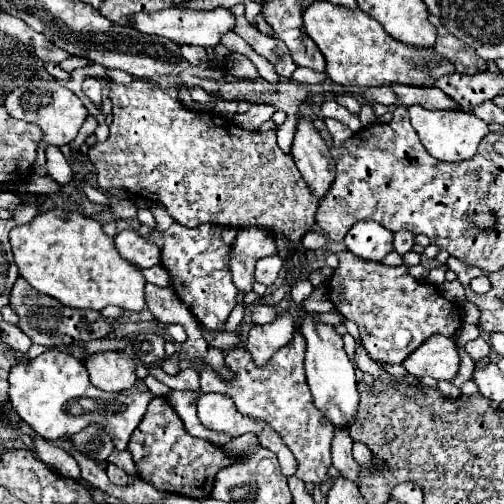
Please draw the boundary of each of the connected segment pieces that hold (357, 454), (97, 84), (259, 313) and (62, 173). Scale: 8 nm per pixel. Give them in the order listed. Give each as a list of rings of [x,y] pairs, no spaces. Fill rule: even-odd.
[[[355,442],[355,444],[353,444],[353,458],[355,458],[361,466],[371,466],[373,454],[371,454],[371,450],[369,450],[365,444]]]
[[[87,78],[83,82],[83,94],[95,104],[101,104],[101,78]]]
[[[257,304],[253,308],[253,324],[273,322],[275,316],[277,316],[277,308],[271,308],[271,306],[265,306],[265,304]]]
[[[47,146],[47,174],[59,182],[59,184],[67,184],[71,182],[71,166],[67,164],[67,158],[61,154],[61,150],[57,146]]]

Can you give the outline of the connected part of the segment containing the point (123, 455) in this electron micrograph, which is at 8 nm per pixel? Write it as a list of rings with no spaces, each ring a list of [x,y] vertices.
[[[113,450],[111,456],[107,458],[107,462],[123,468],[123,470],[125,470],[127,474],[131,474],[131,476],[137,476],[137,474],[135,474],[135,464],[133,464],[131,454],[129,454],[127,450],[123,450],[123,452],[121,452],[121,450]]]

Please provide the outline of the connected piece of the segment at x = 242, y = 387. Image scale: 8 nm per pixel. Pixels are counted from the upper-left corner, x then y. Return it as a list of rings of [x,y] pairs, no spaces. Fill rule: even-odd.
[[[297,332],[295,338],[287,346],[279,348],[263,368],[257,366],[251,354],[242,349],[244,348],[227,350],[225,366],[229,366],[229,370],[233,372],[231,380],[223,380],[217,372],[213,372],[211,366],[205,364],[201,372],[201,390],[223,392],[231,396],[239,412],[251,418],[261,418],[275,432],[279,432],[283,442],[299,462],[297,478],[315,484],[327,480],[327,470],[331,466],[331,438],[335,428],[311,400],[311,390],[307,388],[307,380],[303,376],[303,336],[299,336]]]

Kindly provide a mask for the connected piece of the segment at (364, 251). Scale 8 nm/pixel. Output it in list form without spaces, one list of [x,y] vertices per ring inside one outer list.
[[[357,222],[345,236],[347,250],[363,260],[381,260],[385,254],[389,254],[391,248],[391,230],[381,228],[381,224],[375,222]]]

